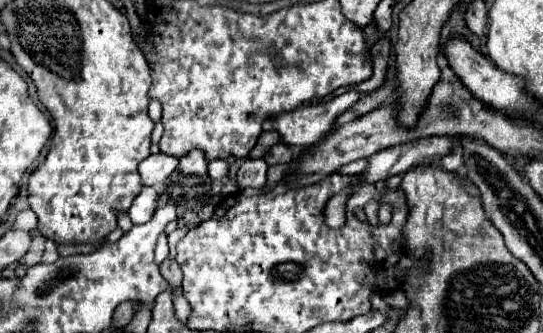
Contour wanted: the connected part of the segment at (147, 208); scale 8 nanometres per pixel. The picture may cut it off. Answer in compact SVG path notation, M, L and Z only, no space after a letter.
M143 187L141 195L135 197L131 209L129 209L129 217L135 225L141 225L141 223L147 223L153 213L157 209L157 197L155 197L155 189L153 187Z

